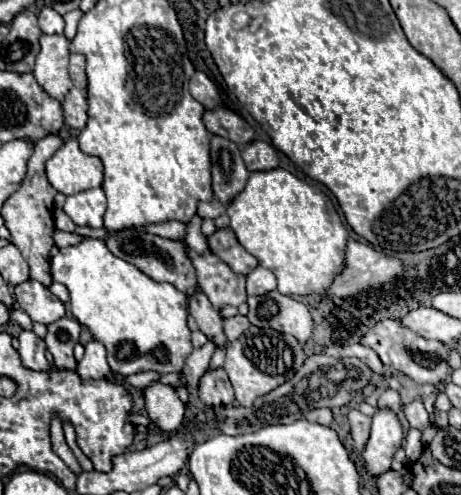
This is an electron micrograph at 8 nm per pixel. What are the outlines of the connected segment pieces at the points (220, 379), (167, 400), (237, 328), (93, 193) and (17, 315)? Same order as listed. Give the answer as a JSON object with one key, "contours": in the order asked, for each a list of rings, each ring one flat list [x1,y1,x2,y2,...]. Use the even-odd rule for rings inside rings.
{"contours":[[[213,370,205,372,199,380,199,396,207,406,219,406,219,404,233,404,233,388,227,378,225,370]],[[159,382,145,388,145,410,151,422,155,422,163,432,177,430,185,416,185,404,179,400,177,392]],[[241,314,223,320,225,336,229,338,229,342,231,342,231,340,237,340,237,338,239,338,239,336,249,328,249,326,251,326,251,322,247,320,247,316,241,316]],[[91,188,73,196,67,196,65,214,75,222,75,226,101,228,105,214,105,194,103,188]],[[17,308,11,310,11,320,17,322,23,330,31,330,31,326,33,326,33,320,23,310,17,310]]]}

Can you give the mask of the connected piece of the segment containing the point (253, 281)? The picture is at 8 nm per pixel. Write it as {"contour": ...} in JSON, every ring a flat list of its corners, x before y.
{"contour":[[257,266,253,272,247,274,247,294,249,296,261,296,277,288,277,278,271,270]]}

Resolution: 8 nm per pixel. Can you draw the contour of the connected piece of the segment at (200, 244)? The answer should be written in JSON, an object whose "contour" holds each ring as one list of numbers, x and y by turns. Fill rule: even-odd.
{"contour":[[193,216,187,224,187,232,185,232,185,238,183,238,187,242,187,246,193,248,199,254,209,250,207,238,201,234,201,222,203,222,201,216]]}

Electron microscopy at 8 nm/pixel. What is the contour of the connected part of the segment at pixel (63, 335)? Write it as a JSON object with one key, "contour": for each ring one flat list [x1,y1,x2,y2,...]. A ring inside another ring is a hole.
{"contour":[[61,318,47,326,45,344,53,354,55,368,59,370,75,370,77,360,73,358,73,346,79,342,81,324,73,318]]}

